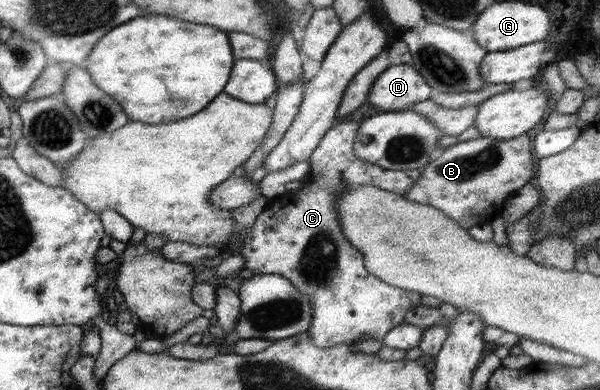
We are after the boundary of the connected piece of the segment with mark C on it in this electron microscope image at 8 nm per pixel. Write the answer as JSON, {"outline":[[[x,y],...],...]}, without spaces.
{"outline":[[[342,121],[336,125],[334,125],[320,141],[318,148],[312,153],[312,156],[309,158],[309,164],[311,165],[311,179],[308,180],[307,183],[303,183],[296,188],[296,196],[294,195],[280,195],[275,197],[273,200],[268,201],[268,206],[265,207],[262,213],[260,213],[250,229],[246,229],[242,224],[236,221],[236,228],[234,228],[234,232],[231,234],[229,241],[236,240],[237,236],[242,236],[240,240],[242,240],[242,250],[240,250],[239,254],[244,257],[245,260],[245,268],[250,268],[253,274],[262,275],[262,274],[278,274],[283,276],[286,280],[289,280],[292,283],[292,286],[298,291],[301,292],[304,296],[309,298],[312,307],[312,320],[309,324],[309,329],[307,333],[311,336],[313,340],[314,346],[318,348],[330,348],[332,346],[336,346],[337,344],[353,344],[353,342],[358,342],[363,340],[363,336],[367,334],[368,339],[372,340],[382,340],[386,333],[389,330],[392,330],[395,326],[402,324],[405,322],[405,314],[407,310],[414,304],[420,303],[421,295],[417,292],[410,292],[406,290],[402,290],[401,288],[396,288],[378,280],[377,276],[372,276],[365,267],[364,259],[362,253],[359,250],[352,246],[348,242],[348,239],[342,234],[342,229],[340,229],[340,221],[337,215],[337,210],[335,210],[335,200],[342,194],[345,193],[346,189],[350,187],[359,185],[359,184],[369,184],[382,190],[393,192],[397,195],[402,195],[405,193],[405,190],[411,185],[414,184],[415,180],[418,180],[418,177],[421,175],[421,170],[408,170],[405,171],[393,171],[386,170],[384,168],[380,168],[375,164],[370,164],[369,162],[363,162],[360,160],[353,151],[353,142],[355,136],[357,135],[359,129],[359,123],[356,121]]]}

